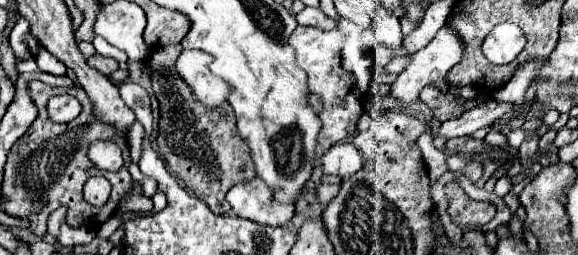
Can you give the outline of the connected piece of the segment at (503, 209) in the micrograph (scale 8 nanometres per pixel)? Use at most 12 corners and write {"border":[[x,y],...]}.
{"border":[[490,193],[496,205],[496,217],[484,225],[484,231],[496,231],[498,225],[506,225],[512,217],[504,201]]}

